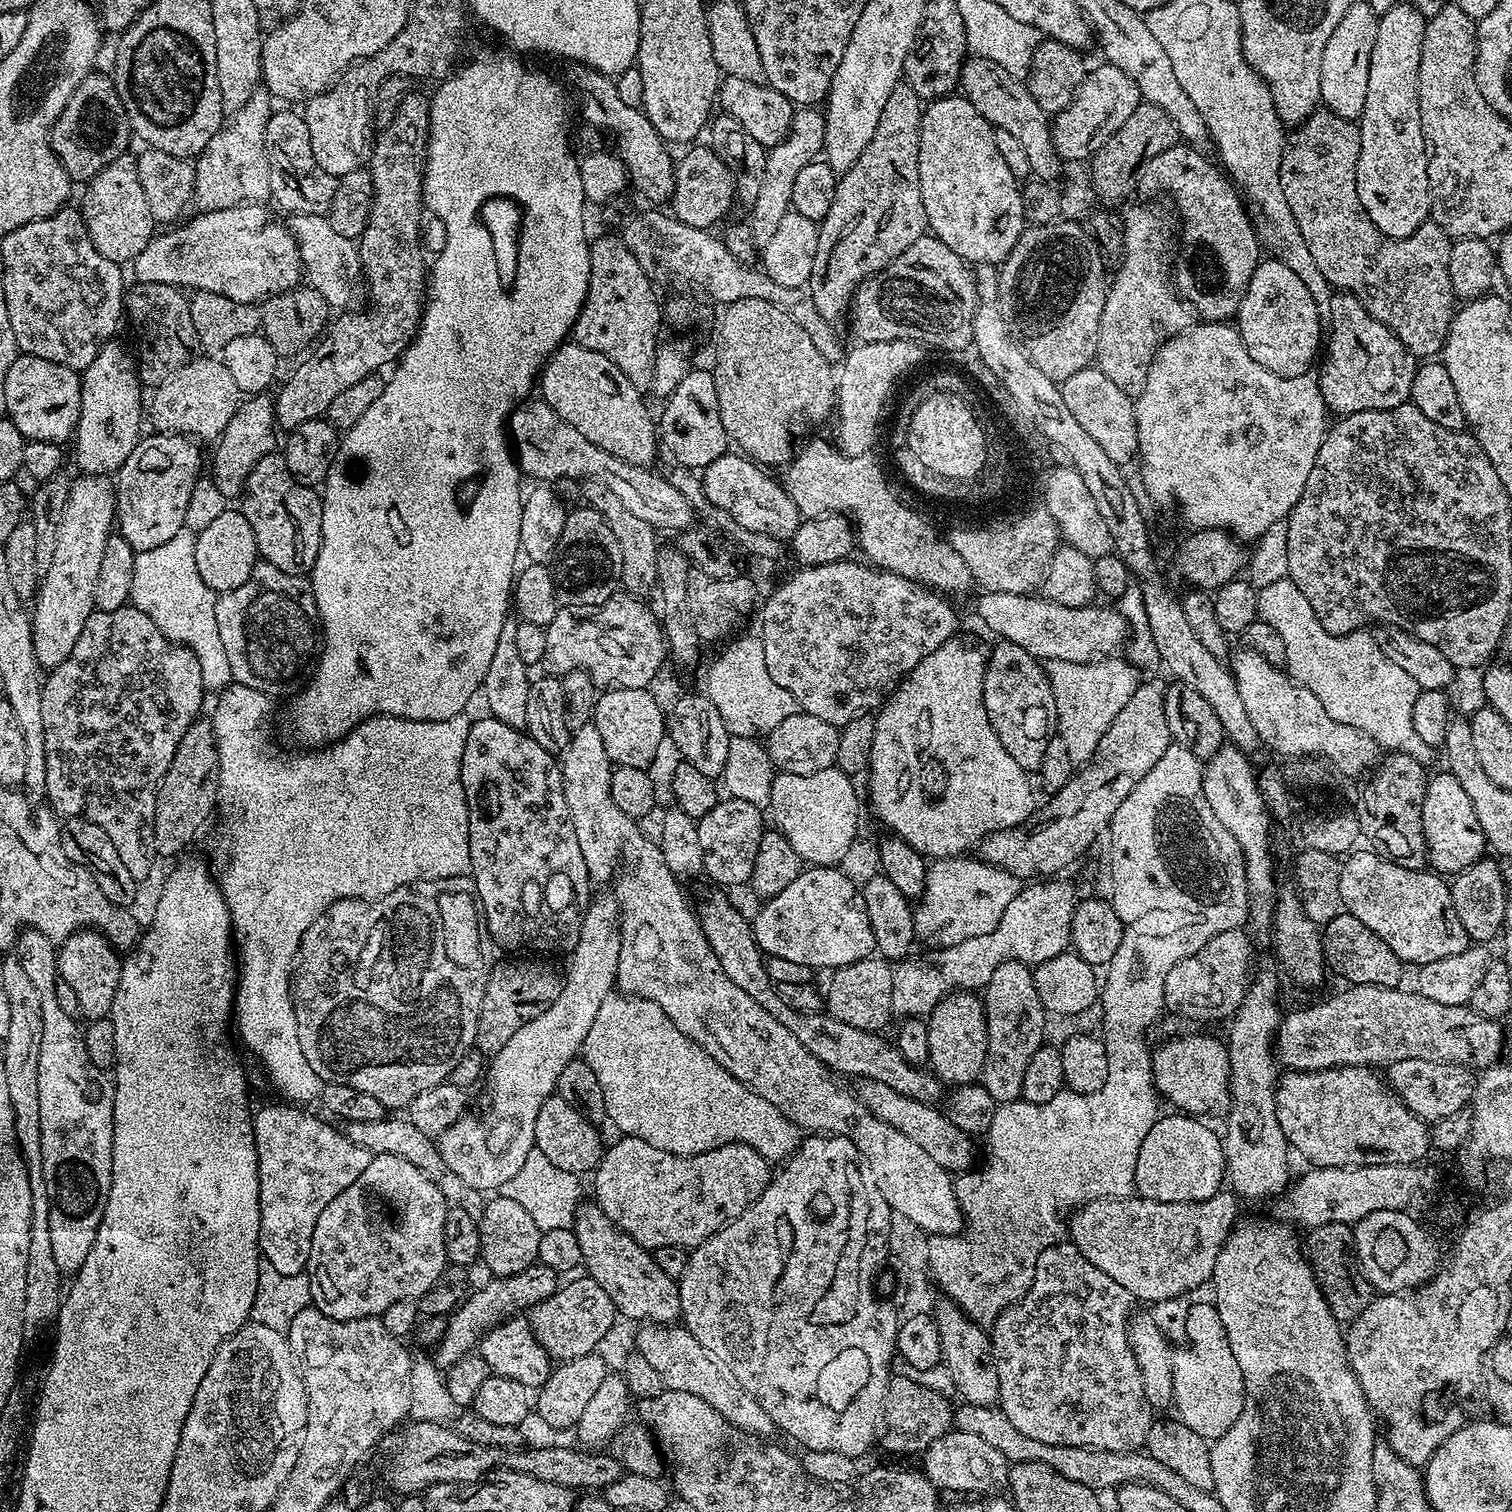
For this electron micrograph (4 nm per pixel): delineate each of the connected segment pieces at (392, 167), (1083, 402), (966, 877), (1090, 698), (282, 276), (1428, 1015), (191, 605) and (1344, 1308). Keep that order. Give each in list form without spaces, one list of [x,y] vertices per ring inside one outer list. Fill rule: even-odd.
[[[410,90],[402,98],[402,102],[398,106],[398,114],[394,114],[394,118],[389,124],[383,125],[375,133],[374,143],[372,145],[372,157],[368,160],[366,170],[372,179],[372,205],[370,206],[370,218],[366,230],[362,230],[362,234],[358,237],[358,247],[360,249],[360,271],[362,273],[363,283],[368,283],[368,300],[372,305],[368,308],[365,316],[344,316],[348,314],[340,314],[340,316],[329,323],[326,331],[321,335],[318,343],[303,357],[304,361],[297,366],[292,372],[292,377],[285,382],[280,388],[280,393],[274,396],[274,415],[276,423],[284,430],[291,430],[302,426],[302,422],[314,420],[323,417],[328,411],[330,402],[334,402],[334,398],[338,398],[338,394],[342,394],[342,390],[347,390],[350,386],[354,386],[354,382],[362,382],[362,378],[379,373],[383,364],[391,365],[403,353],[404,349],[412,342],[413,336],[416,335],[420,326],[420,317],[424,311],[424,302],[426,299],[426,264],[424,268],[424,248],[420,245],[420,212],[425,211],[424,207],[424,157],[428,150],[428,131],[430,130],[430,100],[427,95],[416,90]]]
[[[1089,366],[1078,370],[1078,374],[1070,374],[1060,384],[1062,399],[1074,419],[1094,437],[1094,442],[1106,450],[1106,455],[1114,458],[1114,462],[1121,466],[1127,465],[1127,460],[1137,459],[1140,447],[1138,446],[1138,430],[1136,429],[1136,410],[1133,397],[1127,396],[1098,366]]]
[[[967,855],[952,856],[936,858],[928,864],[926,886],[923,894],[918,897],[918,903],[912,913],[917,941],[925,940],[928,943],[925,945],[932,948],[954,946],[958,942],[966,942],[966,938],[971,936],[990,934],[1002,922],[1002,913],[1006,910],[1006,906],[1010,906],[1010,902],[1014,902],[1014,898],[1021,890],[1020,877],[1001,868],[995,868],[992,864],[985,864],[979,858],[968,859]]]
[[[1111,656],[1111,657],[1101,657],[1094,661],[1088,661],[1086,663],[1076,663],[1076,662],[1066,662],[1065,659],[1048,659],[1043,661],[1044,665],[1044,673],[1048,676],[1048,681],[1051,684],[1051,693],[1054,694],[1054,704],[1055,704],[1055,712],[1056,712],[1056,726],[1057,726],[1057,735],[1059,735],[1064,743],[1066,744],[1066,750],[1069,751],[1069,757],[1072,763],[1077,763],[1080,758],[1081,760],[1087,759],[1094,749],[1096,748],[1096,744],[1102,734],[1105,733],[1106,729],[1109,728],[1110,723],[1114,720],[1114,715],[1118,714],[1122,707],[1126,706],[1127,702],[1130,702],[1131,695],[1134,694],[1134,691],[1140,685],[1140,681],[1142,679],[1142,673],[1140,669],[1132,663],[1131,661],[1126,662],[1122,658],[1118,658],[1119,656]]]
[[[239,204],[226,210],[201,211],[196,214],[200,216],[194,217],[189,224],[181,223],[165,236],[153,235],[146,250],[130,261],[130,269],[136,275],[135,279],[142,284],[158,282],[175,284],[184,290],[213,291],[242,304],[255,305],[269,296],[288,292],[302,280],[300,246],[292,235],[291,227],[287,223],[279,224],[266,209],[264,204]]]
[[[1353,984],[1345,987],[1345,989],[1346,990],[1342,990],[1330,997],[1327,1001],[1322,1000],[1312,1006],[1298,1008],[1290,1013],[1287,1011],[1283,1015],[1277,1028],[1274,1050],[1279,1063],[1282,1066],[1284,1064],[1283,1067],[1285,1069],[1288,1069],[1289,1071],[1308,1072],[1337,1067],[1377,1066],[1376,1064],[1387,1066],[1396,1061],[1415,1058],[1430,1062],[1446,1062],[1450,1065],[1458,1065],[1473,1070],[1483,1070],[1489,1068],[1491,1064],[1495,1064],[1501,1059],[1500,1051],[1504,1048],[1504,1032],[1499,1028],[1501,1025],[1495,1020],[1487,1020],[1482,1014],[1478,1014],[1474,1011],[1471,1006],[1440,1004],[1440,1002],[1430,1000],[1430,998],[1418,994],[1417,991],[1410,990],[1410,992],[1408,992],[1406,991],[1406,988],[1382,988],[1374,986],[1373,984]]]
[[[183,527],[170,542],[162,542],[162,546],[154,546],[154,550],[137,552],[130,604],[142,610],[173,644],[191,650],[202,668],[205,689],[223,690],[233,683],[233,678],[226,650],[222,650],[222,637],[218,635],[217,593],[212,592],[210,586],[202,582],[202,574],[198,574],[198,562],[194,562],[195,545],[196,533]]]
[[[1330,1222],[1326,1226],[1311,1229],[1307,1236],[1303,1241],[1302,1248],[1334,1318],[1341,1322],[1350,1322],[1354,1318],[1358,1318],[1358,1314],[1362,1314],[1362,1310],[1366,1310],[1366,1306],[1370,1306],[1374,1289],[1366,1278],[1366,1274],[1360,1269],[1353,1229],[1342,1222]]]

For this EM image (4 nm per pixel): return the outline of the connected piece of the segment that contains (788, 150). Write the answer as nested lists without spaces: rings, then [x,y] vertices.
[[[800,106],[792,113],[792,130],[786,134],[782,142],[778,142],[773,148],[767,149],[764,158],[764,170],[760,173],[760,185],[758,186],[758,198],[750,206],[752,217],[746,220],[750,234],[754,240],[754,246],[762,250],[770,237],[778,231],[778,225],[792,206],[794,194],[794,182],[802,171],[802,166],[817,159],[824,150],[824,125],[825,113],[816,106]]]

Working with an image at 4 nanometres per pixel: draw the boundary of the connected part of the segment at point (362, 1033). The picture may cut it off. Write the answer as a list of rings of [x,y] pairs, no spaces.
[[[471,875],[419,880],[417,884],[404,884],[398,890],[377,900],[335,900],[331,906],[308,927],[300,940],[298,959],[292,973],[292,1005],[294,1022],[298,1022],[298,1046],[306,1054],[306,1062],[318,1074],[321,1082],[349,1084],[353,1090],[370,1094],[382,1102],[385,1110],[407,1109],[412,1099],[430,1087],[438,1087],[451,1077],[454,1066],[476,1043],[476,1027],[484,997],[485,973],[479,972],[468,960],[455,960],[448,952],[476,952],[480,948],[482,920],[478,915],[476,883]]]

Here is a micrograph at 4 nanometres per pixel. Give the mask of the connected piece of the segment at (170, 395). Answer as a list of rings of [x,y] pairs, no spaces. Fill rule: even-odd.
[[[193,358],[153,391],[157,392],[152,396],[152,424],[157,433],[186,436],[200,442],[215,442],[224,435],[230,418],[234,418],[242,403],[242,394],[223,359],[204,359],[208,360]]]

